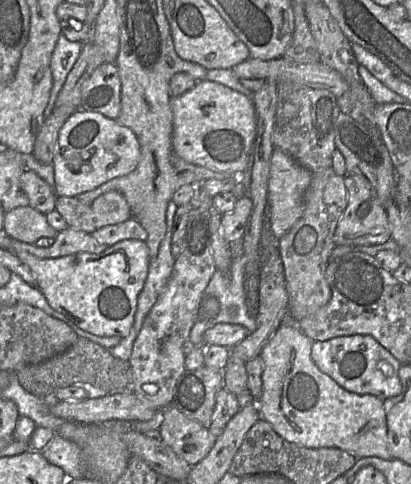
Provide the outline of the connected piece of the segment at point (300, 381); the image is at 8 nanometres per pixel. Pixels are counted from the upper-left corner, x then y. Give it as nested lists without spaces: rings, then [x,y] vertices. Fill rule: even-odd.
[[[282,322],[264,345],[260,354],[263,362],[263,392],[261,398],[255,401],[261,418],[284,440],[305,448],[338,448],[357,458],[393,459],[387,442],[387,421],[383,400],[374,395],[360,395],[343,389],[317,367],[311,358],[311,350],[312,340],[298,326],[287,322]]]

